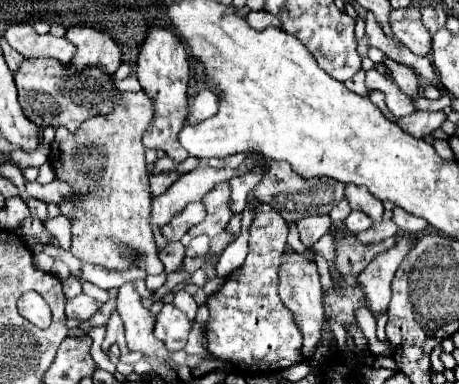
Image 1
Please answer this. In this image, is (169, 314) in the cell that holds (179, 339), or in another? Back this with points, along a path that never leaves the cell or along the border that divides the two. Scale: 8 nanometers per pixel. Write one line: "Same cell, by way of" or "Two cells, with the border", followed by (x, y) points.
Same cell, by way of (173, 327)

